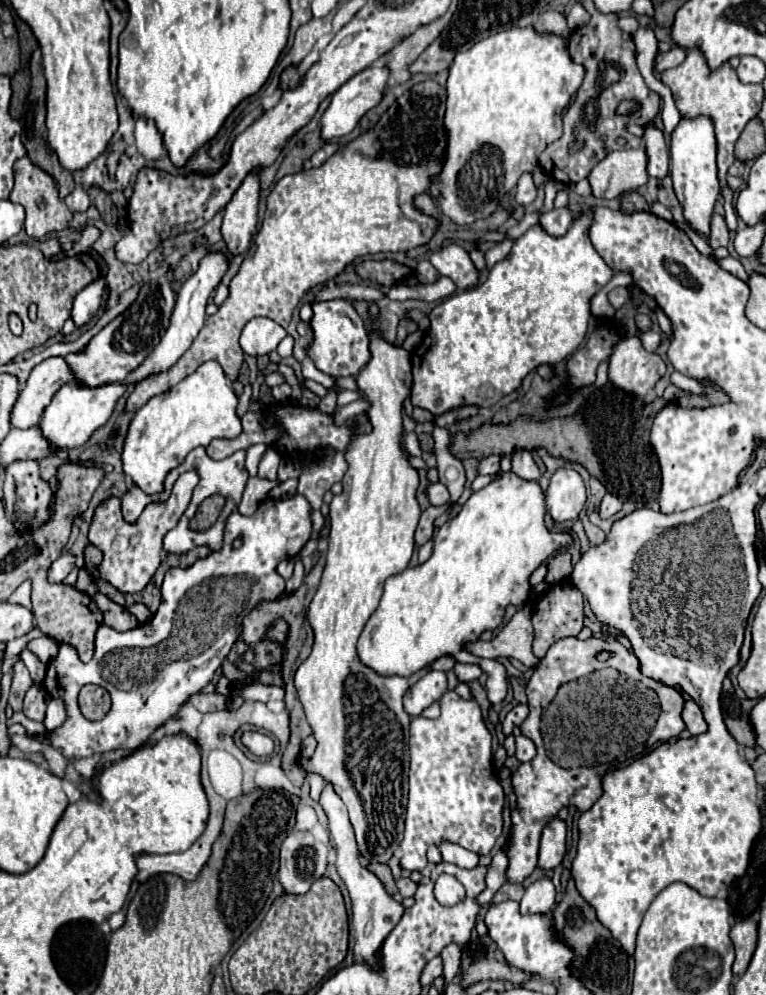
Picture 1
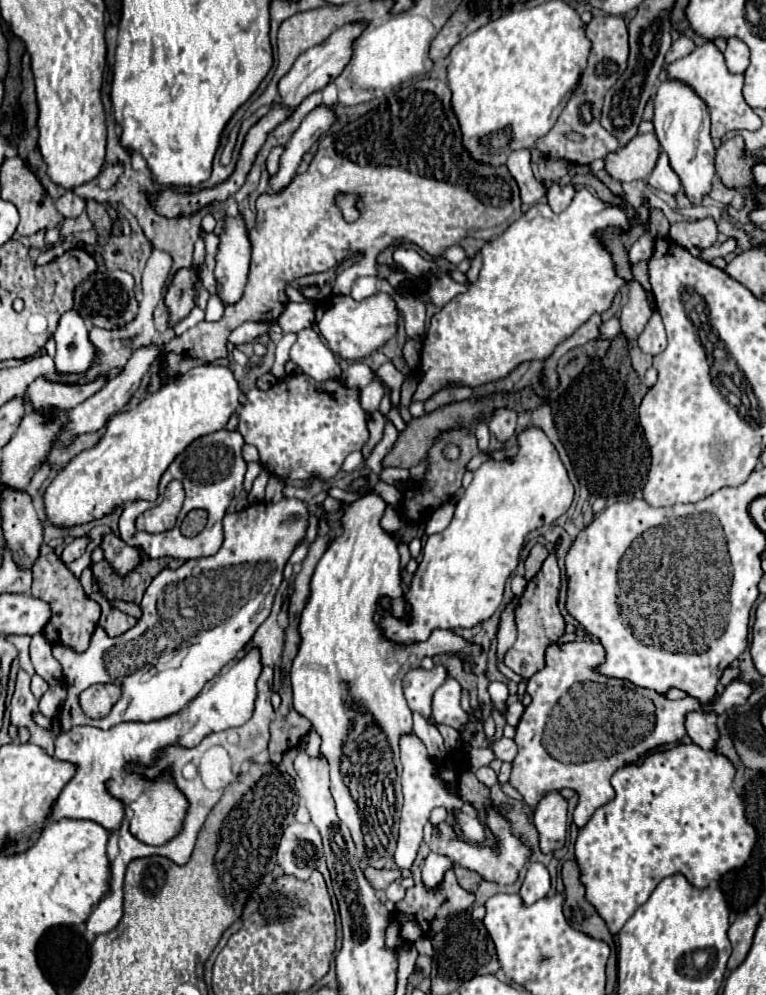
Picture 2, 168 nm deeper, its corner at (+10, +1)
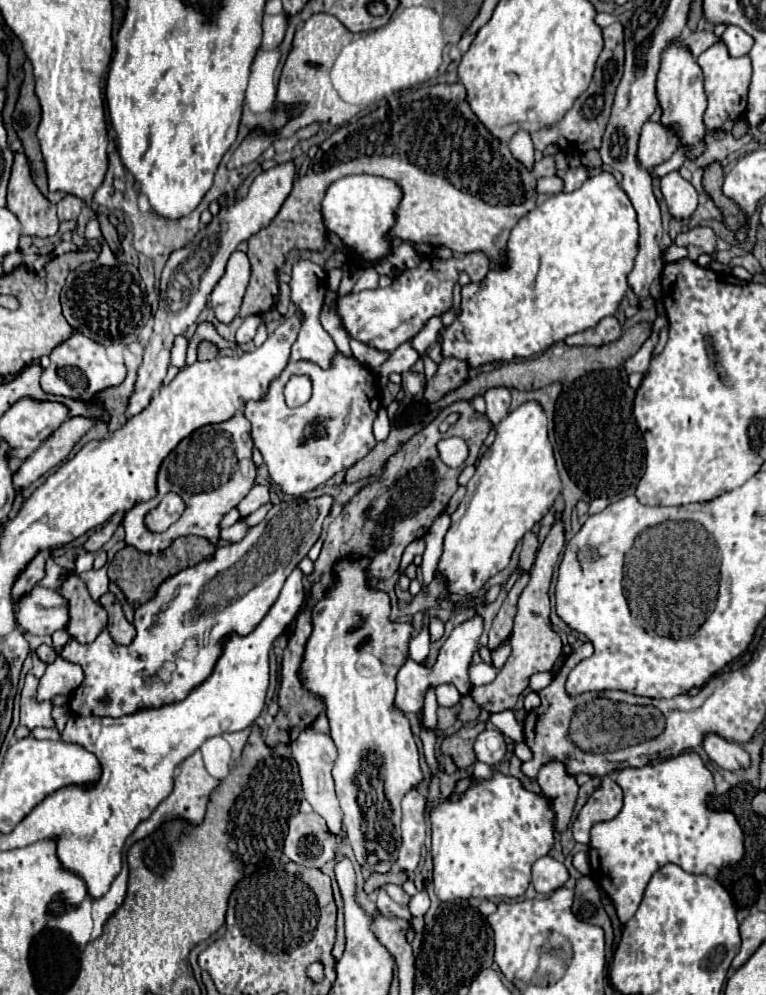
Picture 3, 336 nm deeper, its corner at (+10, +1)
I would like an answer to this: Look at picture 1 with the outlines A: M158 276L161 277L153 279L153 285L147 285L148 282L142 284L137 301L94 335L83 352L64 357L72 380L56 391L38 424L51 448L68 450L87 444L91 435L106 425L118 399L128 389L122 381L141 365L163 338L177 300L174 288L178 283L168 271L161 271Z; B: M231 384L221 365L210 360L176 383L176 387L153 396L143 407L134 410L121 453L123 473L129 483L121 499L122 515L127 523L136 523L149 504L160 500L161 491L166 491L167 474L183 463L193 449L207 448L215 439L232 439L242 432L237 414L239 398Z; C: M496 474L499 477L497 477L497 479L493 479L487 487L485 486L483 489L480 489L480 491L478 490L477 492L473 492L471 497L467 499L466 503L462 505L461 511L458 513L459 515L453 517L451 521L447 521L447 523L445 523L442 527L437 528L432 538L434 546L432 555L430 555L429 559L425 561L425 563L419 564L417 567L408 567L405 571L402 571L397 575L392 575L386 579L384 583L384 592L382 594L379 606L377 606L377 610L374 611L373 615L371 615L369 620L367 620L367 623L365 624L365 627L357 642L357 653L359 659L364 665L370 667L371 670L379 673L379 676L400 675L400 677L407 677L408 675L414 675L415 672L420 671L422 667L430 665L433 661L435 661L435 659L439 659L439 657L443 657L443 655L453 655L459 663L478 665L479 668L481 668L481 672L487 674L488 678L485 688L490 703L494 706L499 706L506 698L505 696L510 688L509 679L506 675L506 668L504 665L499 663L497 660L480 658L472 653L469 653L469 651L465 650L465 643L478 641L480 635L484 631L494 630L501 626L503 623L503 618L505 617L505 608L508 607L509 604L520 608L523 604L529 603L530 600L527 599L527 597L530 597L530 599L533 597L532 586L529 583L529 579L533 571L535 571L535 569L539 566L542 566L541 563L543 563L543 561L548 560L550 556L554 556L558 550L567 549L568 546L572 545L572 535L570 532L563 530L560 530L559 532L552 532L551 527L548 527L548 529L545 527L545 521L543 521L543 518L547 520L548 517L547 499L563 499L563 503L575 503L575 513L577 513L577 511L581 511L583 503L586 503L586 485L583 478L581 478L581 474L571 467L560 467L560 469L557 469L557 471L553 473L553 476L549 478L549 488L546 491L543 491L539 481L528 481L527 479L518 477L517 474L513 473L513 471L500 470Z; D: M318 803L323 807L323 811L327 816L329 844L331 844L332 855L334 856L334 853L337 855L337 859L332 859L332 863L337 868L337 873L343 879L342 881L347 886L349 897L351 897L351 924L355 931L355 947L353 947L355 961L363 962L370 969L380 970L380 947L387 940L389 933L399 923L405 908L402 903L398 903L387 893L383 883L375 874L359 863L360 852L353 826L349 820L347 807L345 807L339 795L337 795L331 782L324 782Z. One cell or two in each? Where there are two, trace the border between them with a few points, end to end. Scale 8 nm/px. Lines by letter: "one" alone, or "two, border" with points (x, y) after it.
A: two, border (71, 381), (89, 387), (101, 386), (111, 382), (121, 383)
B: two, border (129, 485), (133, 483), (148, 494), (159, 495)
C: one
D: one

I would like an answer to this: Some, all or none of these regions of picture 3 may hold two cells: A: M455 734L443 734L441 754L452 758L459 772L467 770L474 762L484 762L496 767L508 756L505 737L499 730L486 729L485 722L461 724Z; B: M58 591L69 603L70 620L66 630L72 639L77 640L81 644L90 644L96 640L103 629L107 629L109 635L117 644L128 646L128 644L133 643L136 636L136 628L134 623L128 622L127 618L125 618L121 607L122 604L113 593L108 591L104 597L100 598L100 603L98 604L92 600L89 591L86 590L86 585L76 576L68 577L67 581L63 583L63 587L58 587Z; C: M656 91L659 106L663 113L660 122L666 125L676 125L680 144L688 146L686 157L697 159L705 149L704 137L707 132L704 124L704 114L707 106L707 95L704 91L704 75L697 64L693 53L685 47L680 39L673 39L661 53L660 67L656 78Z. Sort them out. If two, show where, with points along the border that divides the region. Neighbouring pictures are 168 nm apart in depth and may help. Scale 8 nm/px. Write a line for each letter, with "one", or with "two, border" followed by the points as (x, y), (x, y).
A: two, border (485, 728), (473, 742), (473, 753), (476, 760)
B: two, border (99, 603), (107, 615), (106, 628)
C: one

